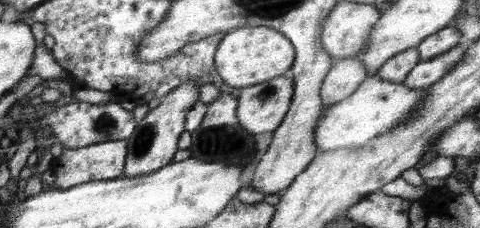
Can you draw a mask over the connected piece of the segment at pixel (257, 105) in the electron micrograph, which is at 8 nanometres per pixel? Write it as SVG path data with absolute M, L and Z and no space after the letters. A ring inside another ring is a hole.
M292 75L275 77L262 84L242 88L237 98L237 118L240 126L251 134L275 131L294 102Z

